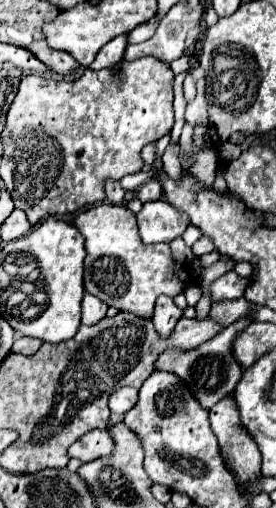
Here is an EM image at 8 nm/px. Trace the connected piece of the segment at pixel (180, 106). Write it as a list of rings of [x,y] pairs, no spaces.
[[[182,72],[174,77],[174,114],[175,122],[171,131],[171,144],[176,144],[179,142],[179,138],[182,132],[182,128],[186,123],[185,111],[187,106],[187,101],[183,96],[183,82],[186,78],[187,72]]]

